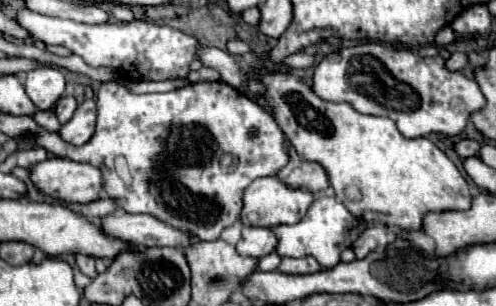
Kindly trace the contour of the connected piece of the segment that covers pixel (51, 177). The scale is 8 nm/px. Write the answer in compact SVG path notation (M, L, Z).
M53 157L31 169L31 179L39 191L65 203L91 203L101 199L103 173L91 163Z

